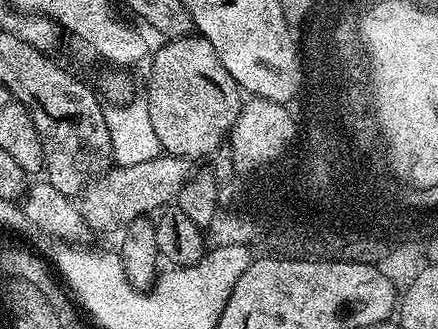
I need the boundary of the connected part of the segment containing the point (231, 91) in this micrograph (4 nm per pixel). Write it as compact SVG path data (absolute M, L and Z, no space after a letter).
M199 35L174 37L163 42L160 50L150 57L152 70L148 73L148 115L146 122L154 127L161 150L170 157L207 158L225 144L242 106L242 90L230 71L222 67L222 59L210 47L207 39Z

